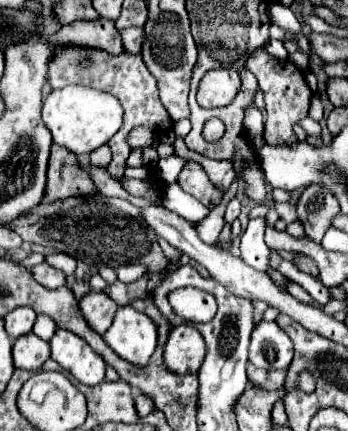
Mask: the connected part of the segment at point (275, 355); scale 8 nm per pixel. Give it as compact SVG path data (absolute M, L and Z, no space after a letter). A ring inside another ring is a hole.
M261 321L251 335L249 363L259 369L283 369L293 359L293 343L289 335L269 321Z

